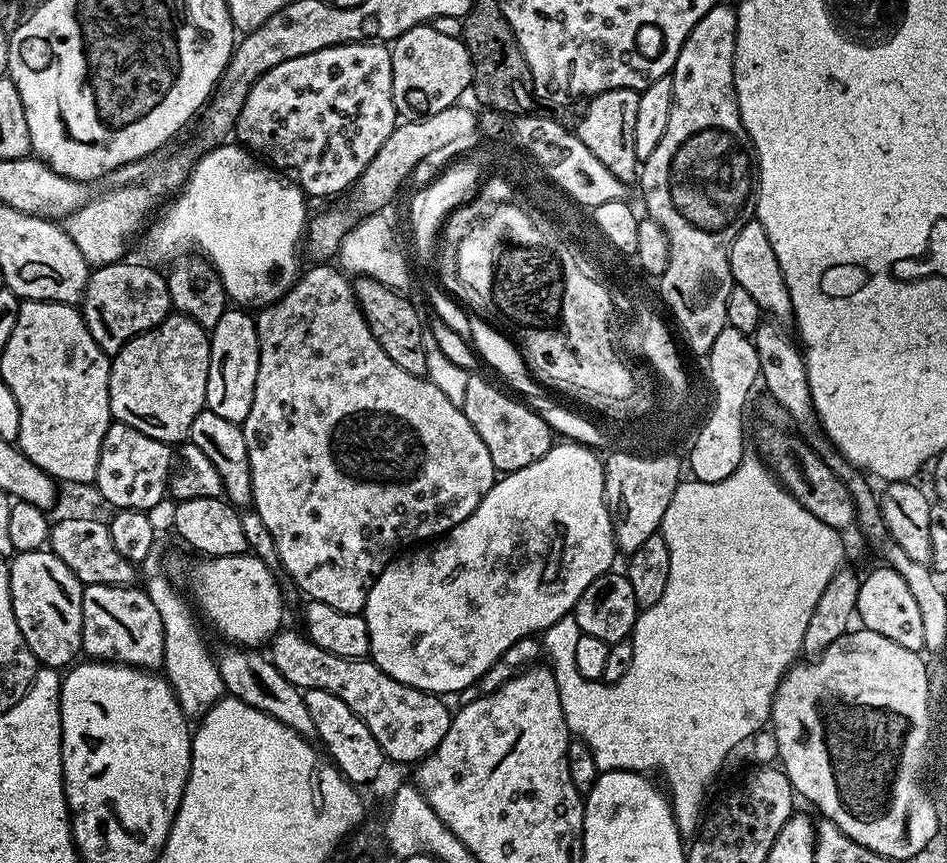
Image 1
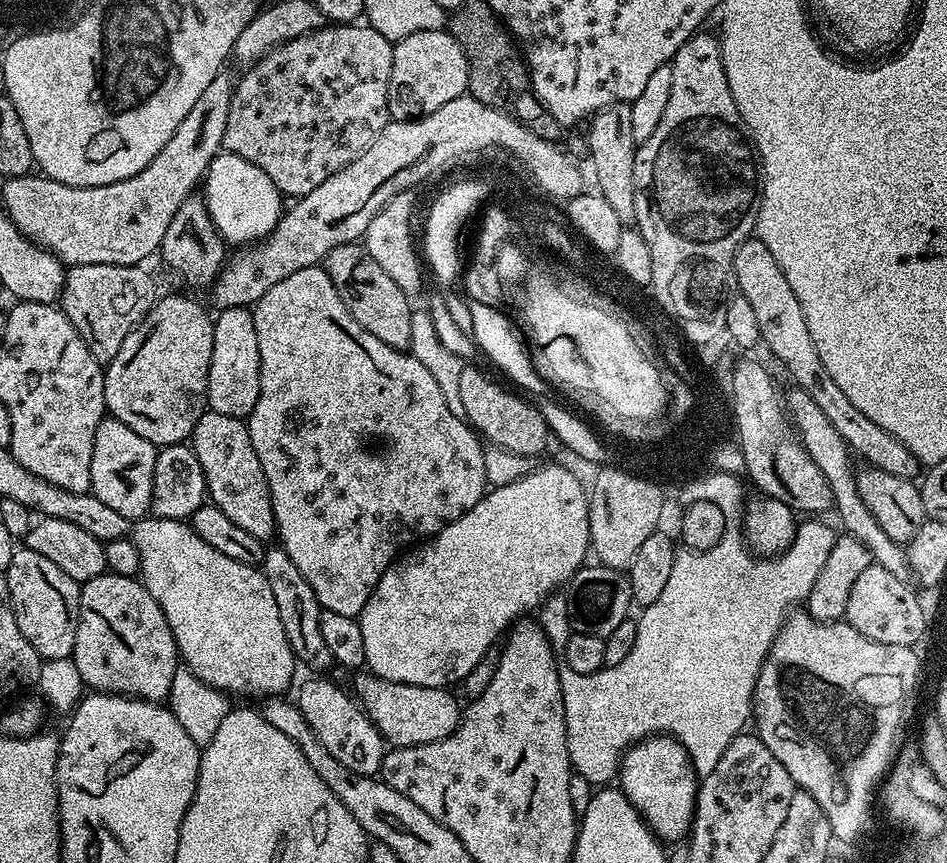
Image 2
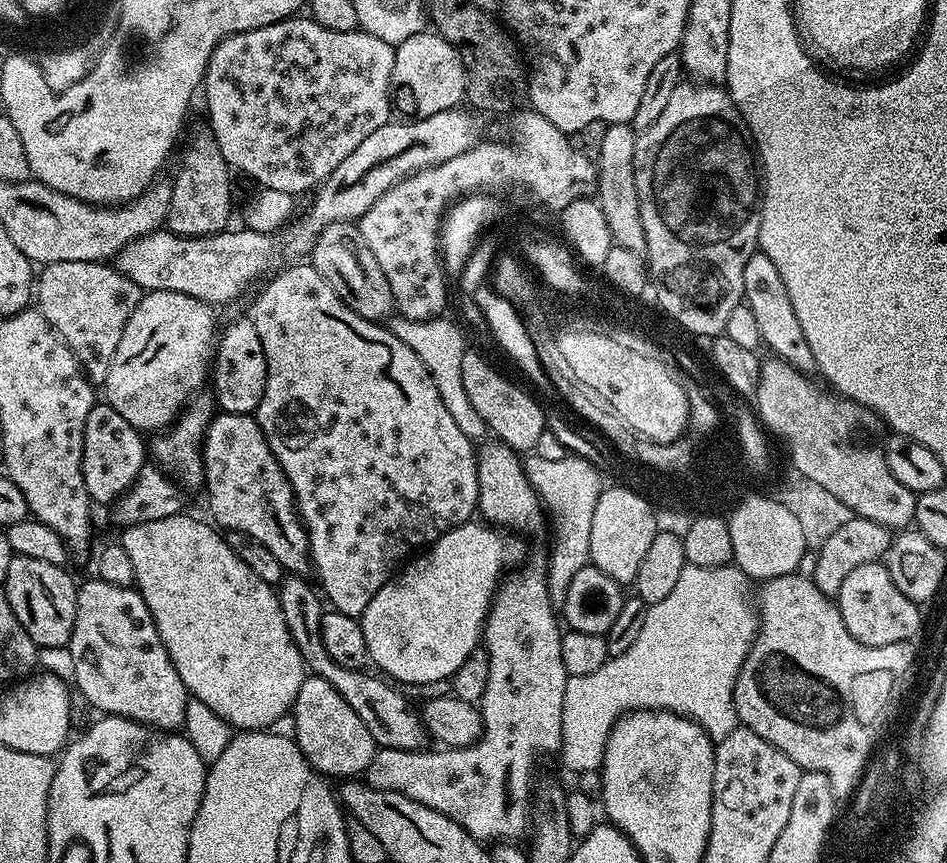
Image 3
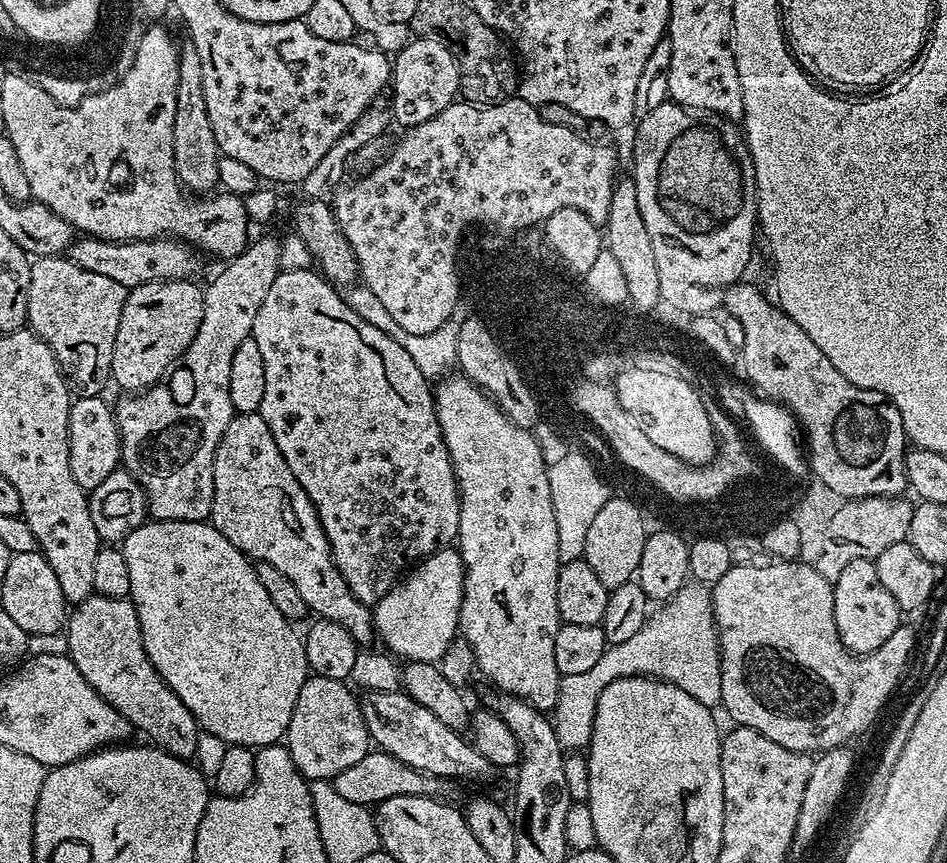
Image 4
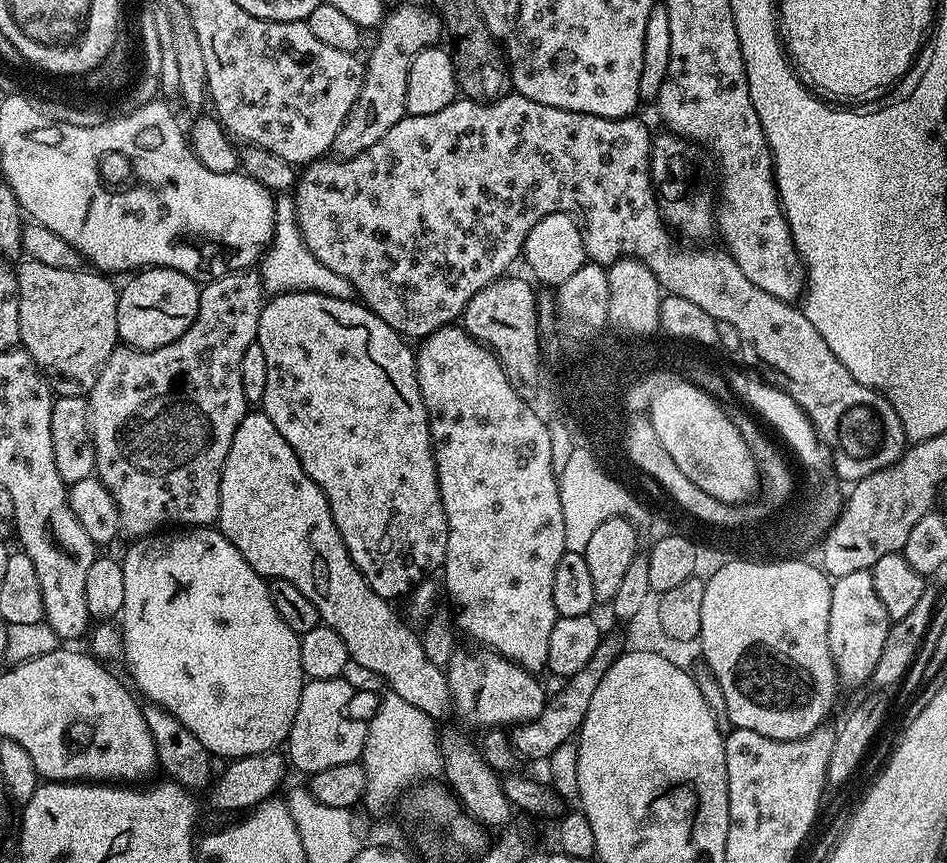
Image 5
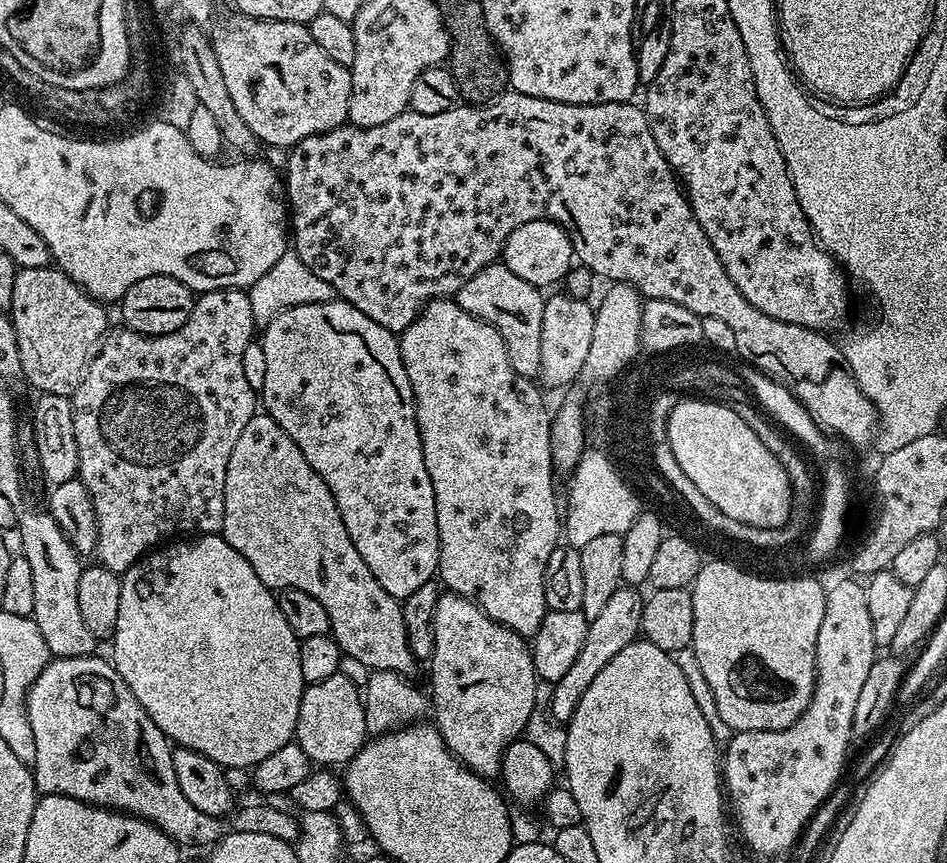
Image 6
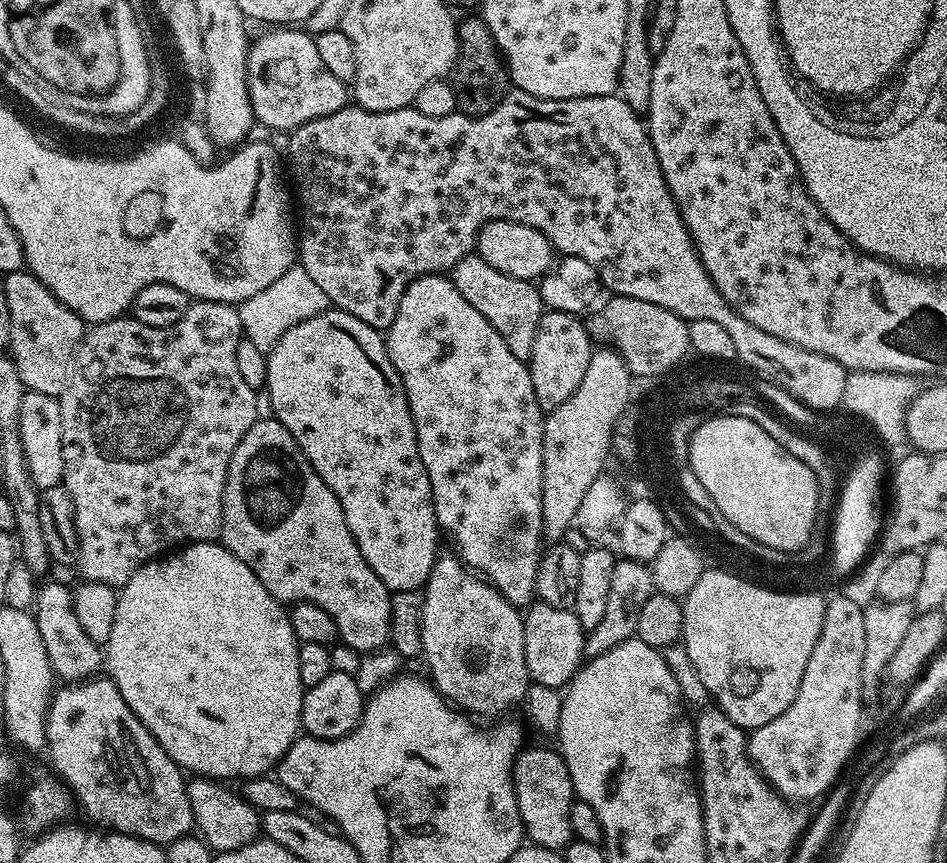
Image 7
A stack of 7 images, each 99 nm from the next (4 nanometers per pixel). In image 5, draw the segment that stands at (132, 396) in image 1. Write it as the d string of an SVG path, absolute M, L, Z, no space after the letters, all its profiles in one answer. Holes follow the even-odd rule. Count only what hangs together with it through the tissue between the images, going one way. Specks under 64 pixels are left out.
M151 267L137 271L125 288L119 289L118 340L121 345L147 354L173 344L198 314L201 285L173 268Z

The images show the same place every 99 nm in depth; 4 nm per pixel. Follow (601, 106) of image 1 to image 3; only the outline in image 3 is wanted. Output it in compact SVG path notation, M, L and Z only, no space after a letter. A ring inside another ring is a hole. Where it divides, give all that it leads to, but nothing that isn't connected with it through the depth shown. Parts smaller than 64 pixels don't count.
M610 124L601 132L604 133L600 136L600 153L594 156L594 199L606 218L606 226L610 226L613 245L644 254L646 230L642 230L642 210L638 206L638 186L634 182L634 146L637 133L627 124Z

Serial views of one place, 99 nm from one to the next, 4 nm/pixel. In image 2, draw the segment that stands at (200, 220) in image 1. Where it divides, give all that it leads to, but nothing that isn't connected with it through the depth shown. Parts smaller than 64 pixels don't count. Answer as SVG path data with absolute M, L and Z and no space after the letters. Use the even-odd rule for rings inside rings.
M221 151L212 159L212 165L202 181L202 195L208 204L208 213L220 236L232 246L247 246L265 239L280 221L282 193L276 189L270 177L258 170L254 162L238 158L238 154Z

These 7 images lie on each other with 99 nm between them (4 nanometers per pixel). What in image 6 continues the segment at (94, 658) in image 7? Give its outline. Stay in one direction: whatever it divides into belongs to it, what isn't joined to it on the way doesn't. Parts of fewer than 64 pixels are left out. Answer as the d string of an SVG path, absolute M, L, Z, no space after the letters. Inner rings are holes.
M43 507L28 508L19 513L18 533L20 532L19 551L30 562L30 571L34 577L34 610L32 619L36 621L38 630L42 630L42 638L46 638L46 646L49 653L56 658L78 658L79 656L90 656L97 651L98 640L90 632L85 622L82 622L81 609L78 607L78 582L82 571L81 557L71 540L62 534L58 522Z

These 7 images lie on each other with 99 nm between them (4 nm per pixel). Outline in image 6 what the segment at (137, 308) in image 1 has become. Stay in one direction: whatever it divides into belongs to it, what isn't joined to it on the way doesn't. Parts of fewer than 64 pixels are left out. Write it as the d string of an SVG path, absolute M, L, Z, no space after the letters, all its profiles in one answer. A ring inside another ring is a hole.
M55 266L17 271L10 315L18 334L23 379L29 380L37 393L71 397L76 391L94 349L109 331L104 308Z

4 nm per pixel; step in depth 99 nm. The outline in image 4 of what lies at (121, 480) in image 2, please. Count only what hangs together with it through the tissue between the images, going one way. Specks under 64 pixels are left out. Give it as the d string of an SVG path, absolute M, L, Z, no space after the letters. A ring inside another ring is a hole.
M103 395L80 396L73 399L70 406L70 422L68 423L68 445L70 446L70 474L74 474L74 482L85 490L98 486L98 482L110 478L110 474L121 467L120 462L120 431L116 425L113 407L104 401Z

